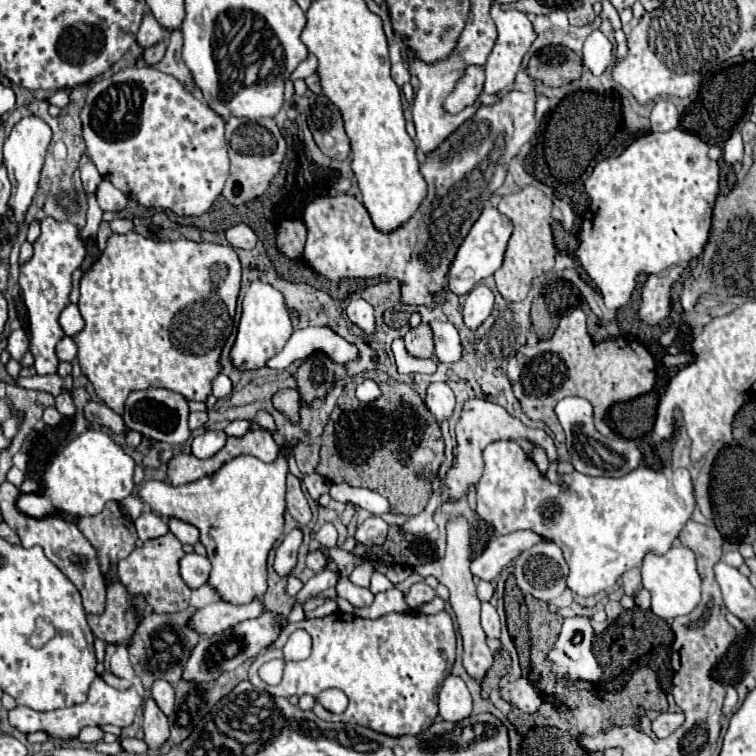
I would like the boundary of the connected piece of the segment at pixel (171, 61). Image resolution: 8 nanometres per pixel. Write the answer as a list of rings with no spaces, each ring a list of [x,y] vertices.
[[[173,30],[169,36],[169,44],[167,44],[167,52],[163,56],[163,60],[155,66],[157,70],[165,72],[165,74],[173,74],[179,82],[185,84],[187,90],[191,90],[193,80],[191,80],[191,72],[185,66],[183,58],[181,58],[181,48],[183,48],[183,34],[181,30]]]

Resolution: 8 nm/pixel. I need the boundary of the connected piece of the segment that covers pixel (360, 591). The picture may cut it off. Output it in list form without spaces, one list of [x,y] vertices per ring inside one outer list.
[[[345,576],[337,582],[337,594],[345,600],[349,600],[353,606],[369,606],[373,602],[373,594],[369,588],[361,588],[361,586],[355,586],[351,584]]]

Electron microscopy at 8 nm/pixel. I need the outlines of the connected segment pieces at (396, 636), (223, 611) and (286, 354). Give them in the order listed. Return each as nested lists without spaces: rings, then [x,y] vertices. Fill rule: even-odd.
[[[439,612],[435,616],[419,616],[419,614],[385,614],[377,620],[365,620],[353,614],[331,614],[325,618],[305,618],[301,622],[289,624],[277,638],[277,642],[263,650],[249,668],[249,682],[261,690],[267,690],[271,696],[317,696],[325,688],[339,688],[347,694],[349,706],[343,714],[331,714],[321,704],[315,704],[313,712],[327,722],[347,722],[347,724],[359,724],[367,726],[371,730],[377,730],[387,736],[405,736],[405,734],[421,734],[427,730],[427,726],[433,724],[437,716],[437,696],[439,686],[443,680],[451,674],[451,666],[455,662],[455,628],[451,622],[451,616],[447,612]],[[297,628],[303,628],[313,638],[313,650],[307,660],[299,662],[287,662],[283,668],[283,680],[277,686],[267,686],[259,678],[259,668],[263,662],[269,662],[271,658],[279,658],[281,648],[287,642],[287,636],[295,632]]]
[[[261,598],[251,600],[249,604],[243,606],[235,606],[231,602],[215,602],[209,604],[201,610],[197,610],[191,618],[191,626],[199,632],[199,634],[221,634],[233,626],[237,626],[243,620],[249,618],[259,618],[261,614],[265,614],[265,604]]]
[[[319,326],[319,328],[295,330],[285,348],[275,358],[267,360],[267,368],[285,370],[295,360],[303,360],[317,350],[323,350],[337,364],[345,364],[349,360],[359,358],[359,350],[355,344],[343,340],[327,326]]]

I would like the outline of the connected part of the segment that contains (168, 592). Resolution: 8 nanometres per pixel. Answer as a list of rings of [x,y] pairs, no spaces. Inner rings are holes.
[[[167,532],[161,538],[147,540],[141,548],[135,548],[127,558],[123,558],[119,562],[117,574],[119,574],[119,580],[127,586],[127,590],[135,596],[143,594],[155,612],[159,614],[181,612],[189,606],[189,596],[191,596],[189,586],[181,580],[181,574],[179,574],[179,560],[183,556],[185,556],[183,544],[177,540],[175,534]]]

